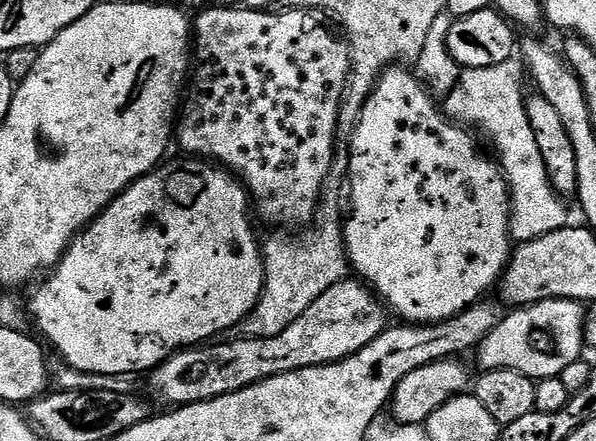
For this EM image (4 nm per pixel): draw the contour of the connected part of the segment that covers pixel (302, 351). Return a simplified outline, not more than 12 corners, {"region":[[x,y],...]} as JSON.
{"region":[[366,284],[329,286],[273,338],[176,352],[150,373],[167,406],[335,364],[389,326]]}

